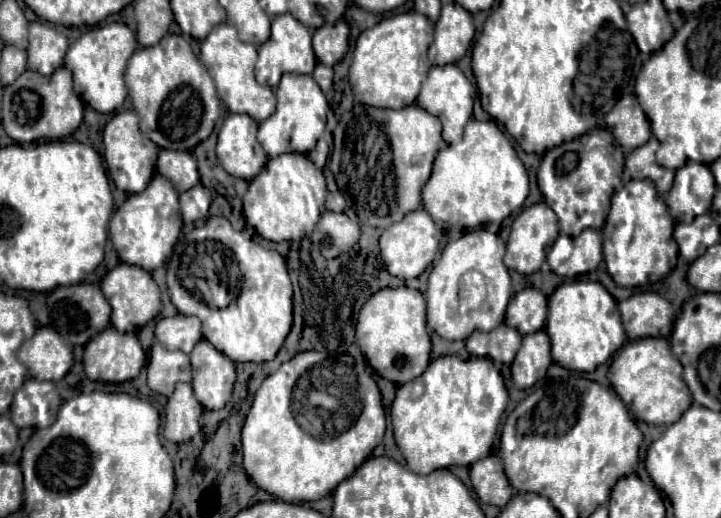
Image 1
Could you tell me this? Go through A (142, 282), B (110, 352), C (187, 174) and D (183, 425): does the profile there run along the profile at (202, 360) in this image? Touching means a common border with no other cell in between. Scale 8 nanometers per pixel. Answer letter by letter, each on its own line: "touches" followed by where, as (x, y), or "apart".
A: apart
B: apart
C: apart
D: touches (195, 396)

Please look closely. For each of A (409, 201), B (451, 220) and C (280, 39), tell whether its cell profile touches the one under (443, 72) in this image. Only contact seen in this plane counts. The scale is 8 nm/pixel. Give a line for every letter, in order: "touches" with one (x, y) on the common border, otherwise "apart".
A: touches (434, 116)
B: touches (462, 133)
C: apart

